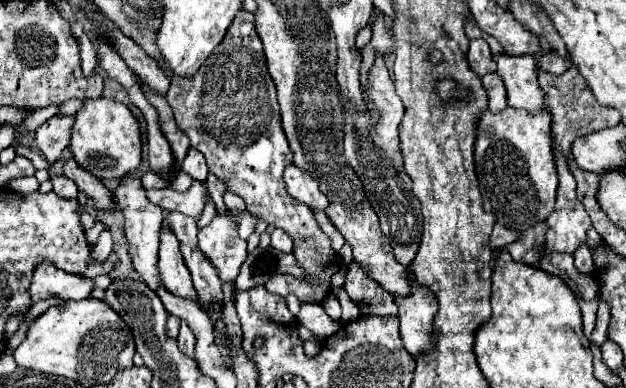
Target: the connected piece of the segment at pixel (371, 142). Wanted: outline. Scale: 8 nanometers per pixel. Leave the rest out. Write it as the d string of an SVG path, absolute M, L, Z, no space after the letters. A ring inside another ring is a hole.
M375 60L375 68L371 68L371 92L367 92L367 96L371 96L371 100L375 100L377 108L381 110L381 120L375 124L375 128L371 128L367 112L363 116L351 116L351 112L345 112L345 158L363 182L365 196L379 216L381 230L389 238L397 262L409 266L421 242L423 216L421 204L411 190L413 182L403 168L403 154L399 148L399 122L403 102L395 92L393 80L383 60Z

